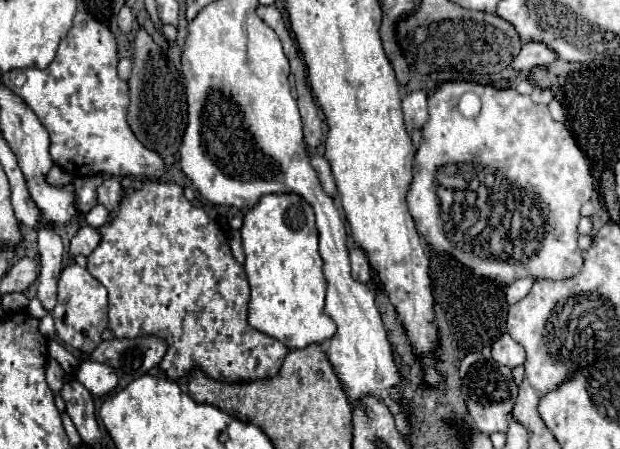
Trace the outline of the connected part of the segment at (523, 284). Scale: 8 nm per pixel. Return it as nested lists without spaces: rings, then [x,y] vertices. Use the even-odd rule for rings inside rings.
[[[523,278],[523,280],[513,282],[513,284],[507,288],[507,292],[505,292],[505,298],[509,300],[509,304],[515,304],[515,302],[519,302],[521,298],[525,298],[527,292],[531,290],[533,282],[535,282],[533,278]]]

